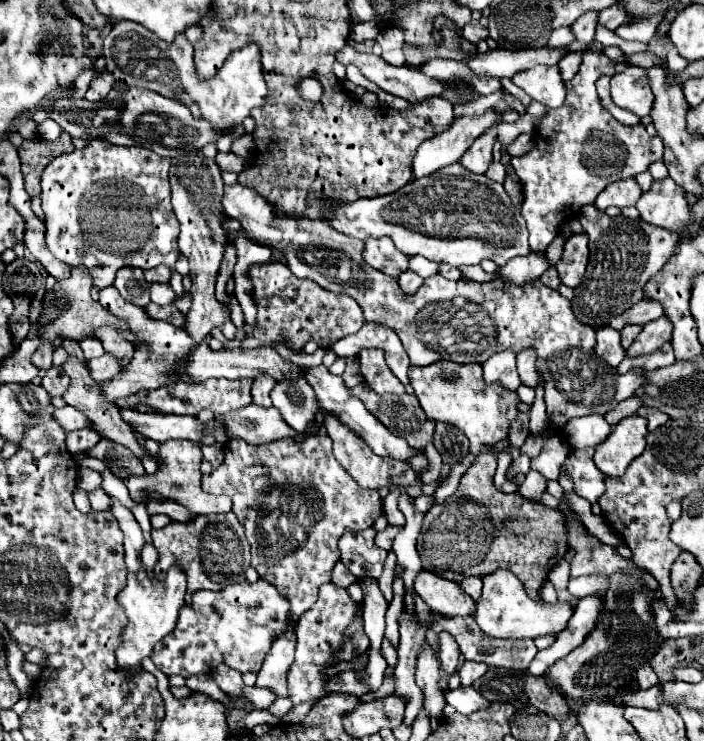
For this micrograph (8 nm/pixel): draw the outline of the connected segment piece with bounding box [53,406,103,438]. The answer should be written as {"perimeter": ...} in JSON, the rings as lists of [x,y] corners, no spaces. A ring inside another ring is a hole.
{"perimeter":[[[65,406],[61,410],[55,410],[53,412],[53,418],[59,420],[59,424],[63,424],[65,432],[71,432],[71,430],[81,430],[81,428],[89,428],[89,430],[95,430],[101,438],[103,434],[95,428],[95,424],[79,410],[79,408],[73,408],[73,406]]]}

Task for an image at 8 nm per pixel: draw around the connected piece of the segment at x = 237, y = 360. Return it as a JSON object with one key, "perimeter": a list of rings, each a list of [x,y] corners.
{"perimeter":[[[115,286],[103,288],[99,292],[99,302],[113,316],[123,320],[131,328],[131,334],[139,340],[139,344],[135,346],[135,356],[125,366],[125,370],[111,382],[101,382],[103,392],[107,392],[107,396],[111,396],[111,400],[119,400],[121,396],[129,396],[139,390],[153,390],[153,388],[161,388],[161,386],[175,384],[175,382],[199,384],[209,378],[229,378],[229,380],[257,378],[263,372],[271,374],[275,380],[303,376],[301,366],[293,366],[293,364],[285,362],[273,348],[253,348],[253,350],[233,348],[233,350],[215,352],[215,350],[211,350],[207,340],[197,344],[185,330],[175,328],[169,322],[149,318],[141,306],[127,302]]]}

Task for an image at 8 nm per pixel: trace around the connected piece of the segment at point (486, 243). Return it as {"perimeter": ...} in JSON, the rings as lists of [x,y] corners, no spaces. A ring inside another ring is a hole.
{"perimeter":[[[451,164],[443,168],[443,172],[435,172],[435,176],[427,176],[423,180],[415,180],[405,184],[401,190],[377,196],[355,200],[351,204],[339,204],[335,214],[327,216],[331,226],[347,236],[365,240],[367,236],[391,236],[395,246],[407,256],[425,256],[433,262],[447,262],[453,268],[461,264],[479,264],[483,258],[493,260],[497,266],[507,264],[507,260],[515,256],[529,256],[533,250],[529,246],[529,232],[521,212],[511,204],[503,184],[489,180],[487,176],[473,174],[459,164]],[[459,226],[465,226],[465,236],[459,238]]]}

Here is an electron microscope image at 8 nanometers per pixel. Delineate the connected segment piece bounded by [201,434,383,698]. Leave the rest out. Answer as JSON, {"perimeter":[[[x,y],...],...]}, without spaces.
{"perimeter":[[[327,434],[307,436],[303,442],[281,438],[261,446],[231,438],[223,452],[223,464],[211,474],[203,474],[201,484],[209,494],[231,496],[231,510],[247,528],[245,538],[251,546],[251,566],[291,602],[291,628],[271,646],[255,684],[279,698],[287,698],[287,672],[295,652],[293,626],[315,604],[319,586],[331,582],[333,566],[339,562],[339,538],[345,532],[371,528],[383,514],[381,498],[377,490],[361,488],[335,460]]]}

